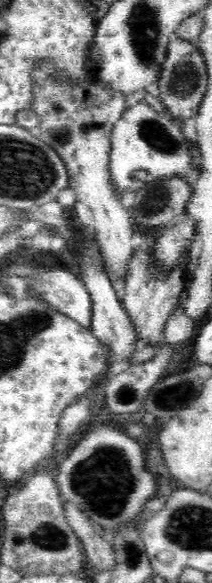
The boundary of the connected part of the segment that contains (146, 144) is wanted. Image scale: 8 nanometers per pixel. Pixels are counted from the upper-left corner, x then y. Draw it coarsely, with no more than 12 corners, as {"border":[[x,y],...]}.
{"border":[[140,101],[113,126],[119,197],[185,178],[193,142]]}

